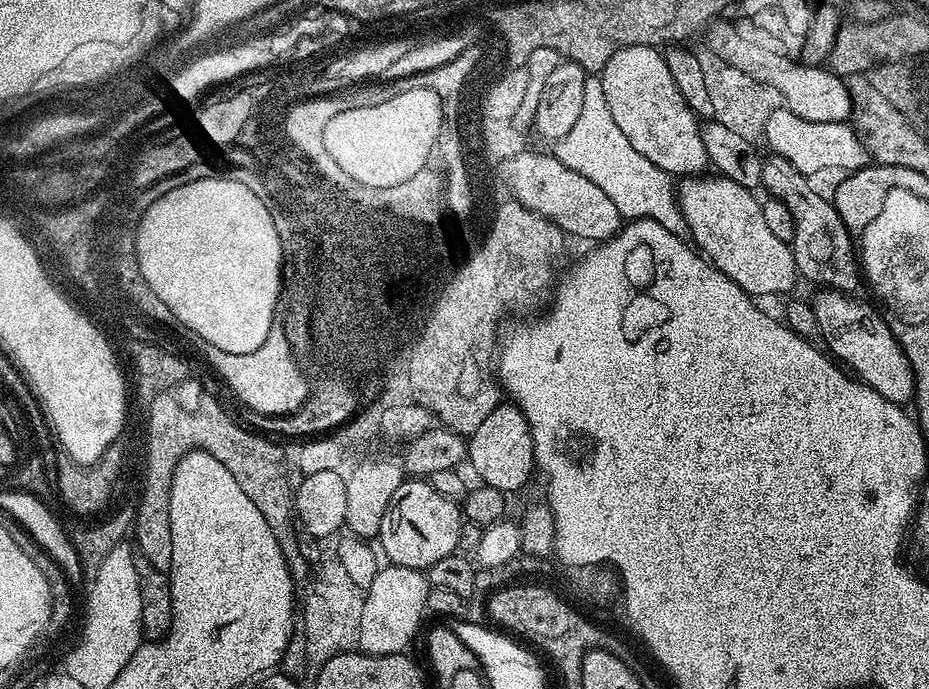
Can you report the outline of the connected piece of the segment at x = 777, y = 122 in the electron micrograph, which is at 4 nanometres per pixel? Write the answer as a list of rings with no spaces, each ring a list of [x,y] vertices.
[[[787,106],[780,107],[770,114],[763,139],[768,140],[775,155],[786,158],[786,162],[790,162],[799,172],[805,174],[828,172],[831,168],[841,168],[841,173],[847,174],[856,171],[857,168],[867,168],[870,163],[868,151],[851,123],[807,120],[797,112],[791,112]]]

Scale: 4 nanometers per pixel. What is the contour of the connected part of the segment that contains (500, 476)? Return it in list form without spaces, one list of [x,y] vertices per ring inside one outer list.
[[[501,402],[482,421],[482,426],[474,430],[466,440],[466,460],[474,471],[480,475],[479,483],[493,487],[503,494],[516,492],[524,482],[534,474],[534,442],[530,434],[530,426],[522,414],[522,410],[511,402]]]

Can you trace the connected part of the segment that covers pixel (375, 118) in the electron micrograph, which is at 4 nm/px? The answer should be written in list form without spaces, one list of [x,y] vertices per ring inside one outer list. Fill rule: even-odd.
[[[420,89],[398,94],[388,102],[363,106],[361,109],[346,110],[344,113],[324,121],[322,131],[322,148],[328,151],[327,159],[336,163],[364,186],[398,186],[399,183],[413,178],[422,168],[425,152],[429,145],[438,138],[438,130],[442,123],[442,106],[440,94],[432,90]]]

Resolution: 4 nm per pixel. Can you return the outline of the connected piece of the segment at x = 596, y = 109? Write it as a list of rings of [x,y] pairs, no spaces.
[[[599,75],[588,76],[586,98],[582,98],[582,114],[578,114],[578,122],[574,122],[570,134],[555,141],[554,154],[562,163],[570,166],[570,170],[578,170],[578,174],[590,178],[594,186],[599,186],[610,202],[618,206],[621,217],[653,220],[677,234],[685,231],[686,223],[680,212],[678,188],[673,177],[654,166],[650,158],[642,158],[642,154],[634,150],[626,134],[618,128]]]

